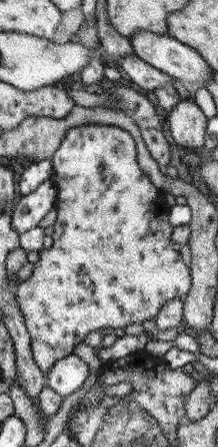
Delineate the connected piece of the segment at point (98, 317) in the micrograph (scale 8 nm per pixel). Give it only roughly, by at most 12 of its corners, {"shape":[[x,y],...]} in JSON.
{"shape":[[116,125],[52,155],[52,247],[20,281],[32,359],[192,289]]}

